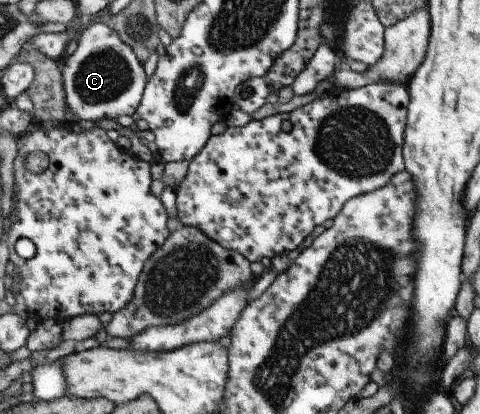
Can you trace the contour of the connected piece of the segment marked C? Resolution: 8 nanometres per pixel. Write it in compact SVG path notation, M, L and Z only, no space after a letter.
M90 24L77 39L77 47L59 63L64 108L78 121L133 116L147 82L143 65L133 50L107 24Z

